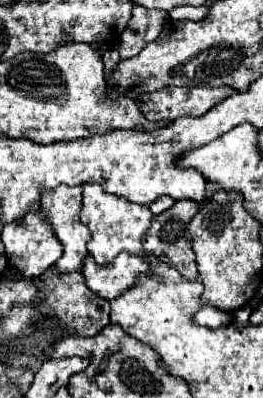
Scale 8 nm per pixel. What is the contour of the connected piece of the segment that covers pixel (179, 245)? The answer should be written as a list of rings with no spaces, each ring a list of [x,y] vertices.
[[[189,200],[175,202],[169,210],[157,214],[151,220],[151,226],[149,226],[149,230],[145,232],[145,238],[143,238],[143,250],[145,252],[157,254],[157,258],[161,258],[161,262],[177,268],[179,274],[185,276],[187,280],[195,280],[199,276],[197,264],[195,264],[195,252],[191,248],[191,236],[189,236],[189,230],[187,230],[187,226],[193,220],[193,216],[197,214],[197,210],[199,210],[197,202],[189,202]]]

